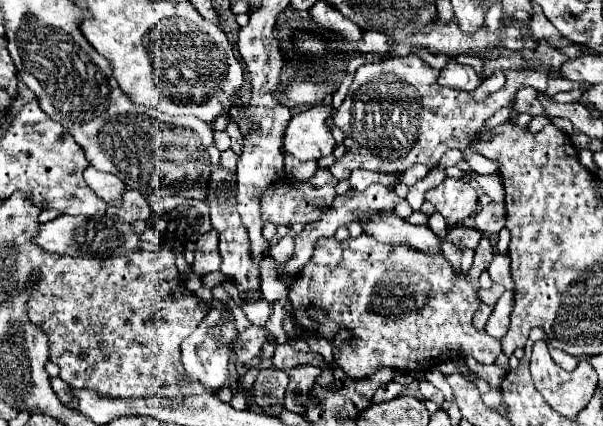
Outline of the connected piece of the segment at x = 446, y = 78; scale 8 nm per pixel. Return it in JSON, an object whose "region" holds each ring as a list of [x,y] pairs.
{"region":[[[447,63],[437,79],[439,85],[443,87],[451,87],[457,91],[473,91],[479,83],[481,77],[473,71],[473,67],[469,65],[461,65],[461,63]]]}

